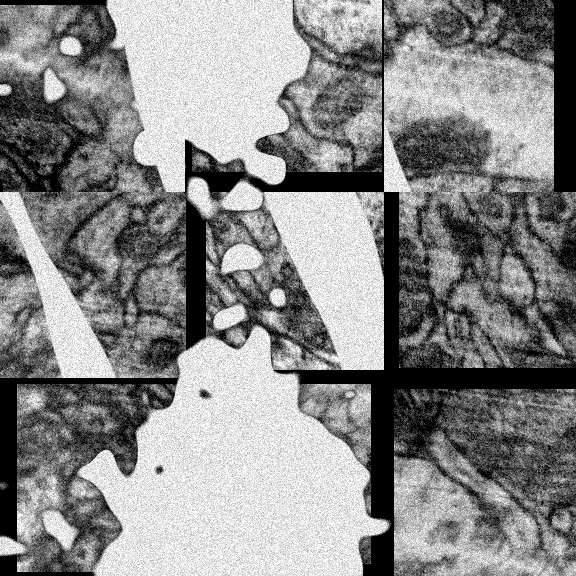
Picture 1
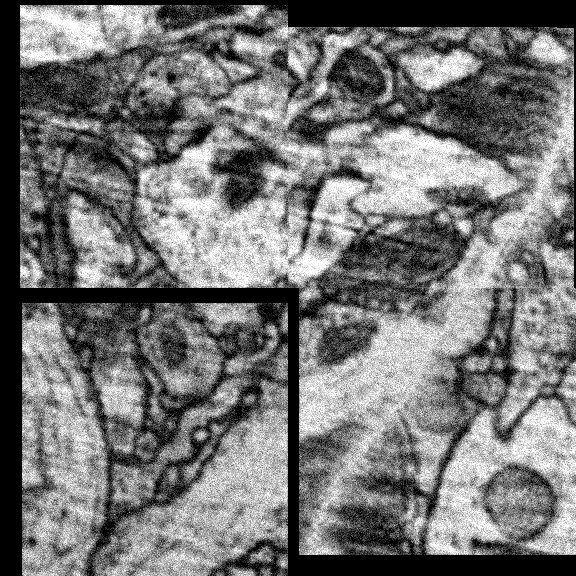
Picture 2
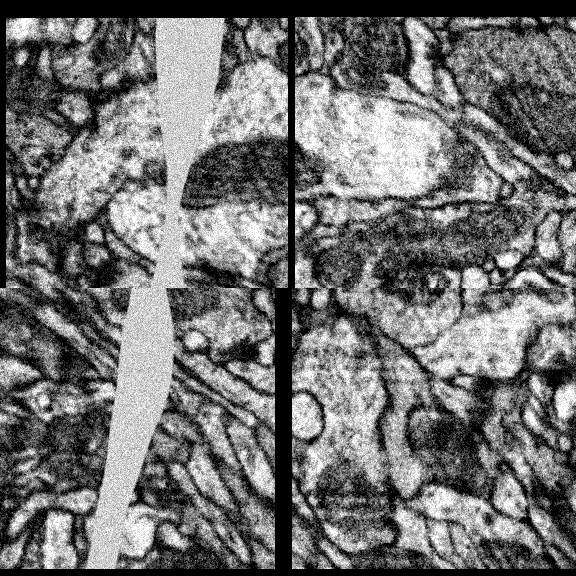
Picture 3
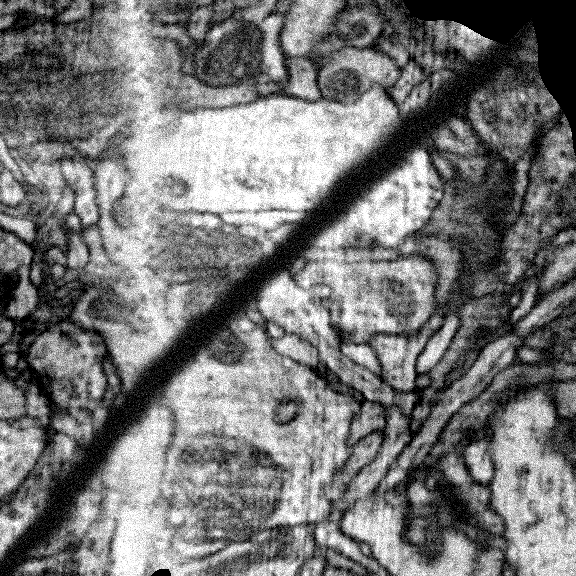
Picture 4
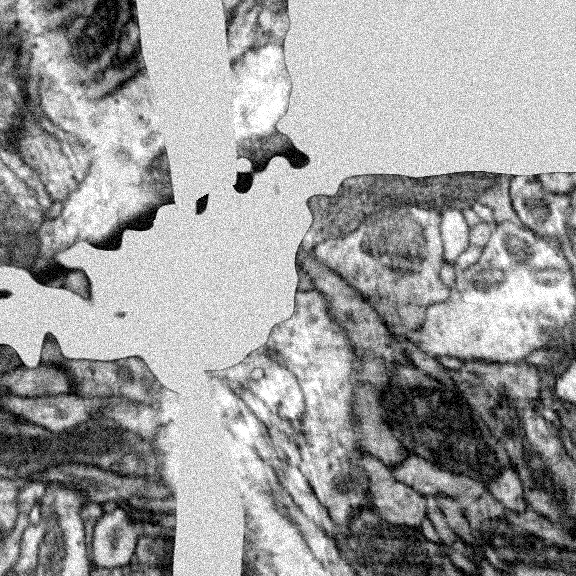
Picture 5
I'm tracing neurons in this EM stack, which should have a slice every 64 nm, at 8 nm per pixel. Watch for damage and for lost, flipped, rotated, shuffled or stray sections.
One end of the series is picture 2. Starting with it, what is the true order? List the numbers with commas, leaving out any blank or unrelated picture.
2, 4, 1, 3, 5

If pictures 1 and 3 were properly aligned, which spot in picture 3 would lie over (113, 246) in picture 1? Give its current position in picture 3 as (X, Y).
(318, 273)

